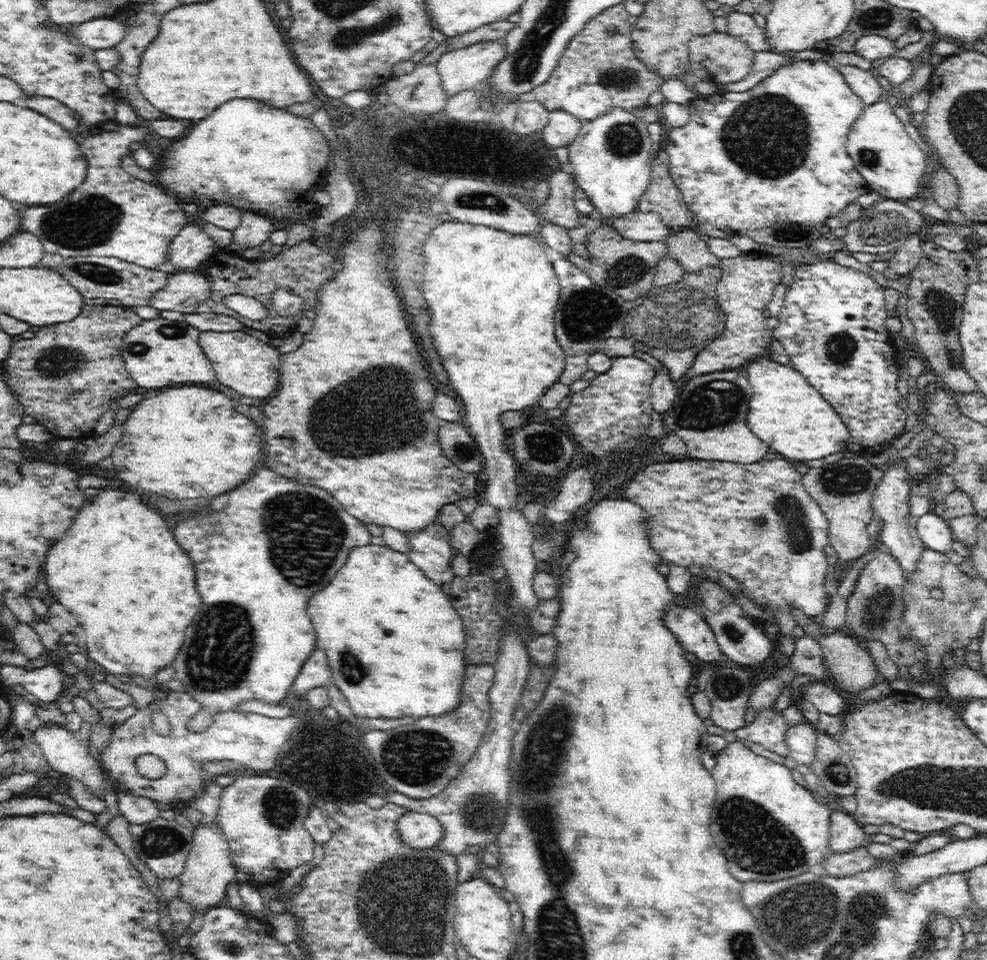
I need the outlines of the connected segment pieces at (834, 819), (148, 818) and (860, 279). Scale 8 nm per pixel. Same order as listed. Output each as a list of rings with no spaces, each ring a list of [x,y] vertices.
[[[842,810],[831,812],[829,835],[833,853],[848,852],[868,842],[863,827],[854,820],[853,815]]]
[[[120,792],[117,794],[117,802],[122,815],[131,825],[146,824],[156,820],[160,816],[160,810],[156,802],[142,796],[136,796],[133,792]]]
[[[834,260],[804,264],[794,274],[777,316],[778,326],[772,330],[773,338],[779,340],[788,353],[791,367],[824,396],[847,426],[849,439],[846,450],[868,458],[880,452],[886,442],[900,436],[906,420],[904,410],[898,405],[902,400],[896,387],[900,364],[898,349],[886,327],[886,320],[892,314],[884,305],[883,290],[868,273],[842,266]]]

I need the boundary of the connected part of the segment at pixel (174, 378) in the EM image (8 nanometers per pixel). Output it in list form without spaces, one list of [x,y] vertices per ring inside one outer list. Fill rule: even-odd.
[[[156,320],[143,321],[126,333],[121,346],[121,355],[128,369],[130,376],[136,381],[138,388],[166,388],[166,386],[208,384],[216,380],[215,370],[212,361],[204,356],[200,348],[199,338],[201,330],[192,327],[184,320]]]

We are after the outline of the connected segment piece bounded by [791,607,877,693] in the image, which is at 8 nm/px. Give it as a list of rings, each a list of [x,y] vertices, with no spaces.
[[[791,608],[791,614],[798,625],[803,627],[806,635],[811,635],[818,639],[820,648],[824,657],[824,667],[827,668],[829,676],[832,678],[832,684],[835,689],[845,690],[846,692],[858,692],[867,689],[874,684],[877,668],[874,660],[870,657],[868,650],[859,638],[856,638],[845,631],[834,632],[823,636],[819,630],[819,621],[809,617],[804,612]]]

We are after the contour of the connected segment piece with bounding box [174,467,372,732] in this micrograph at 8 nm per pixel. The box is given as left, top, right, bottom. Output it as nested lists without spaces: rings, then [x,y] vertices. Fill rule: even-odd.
[[[268,467],[261,468],[249,477],[248,482],[244,482],[242,486],[238,486],[236,490],[230,492],[230,498],[228,499],[228,506],[224,508],[224,512],[214,512],[210,514],[208,518],[192,518],[192,520],[184,520],[178,524],[178,528],[174,528],[174,538],[176,542],[180,544],[180,548],[190,556],[190,560],[194,562],[194,568],[196,568],[196,586],[198,586],[198,592],[202,596],[202,606],[196,614],[196,618],[192,620],[192,624],[188,626],[186,630],[186,642],[174,662],[176,666],[176,676],[174,678],[182,682],[184,688],[182,690],[188,692],[189,699],[198,703],[197,713],[192,720],[187,722],[187,729],[192,732],[202,732],[206,730],[213,719],[213,714],[217,712],[232,711],[232,709],[244,700],[250,700],[252,698],[264,701],[269,704],[279,704],[280,701],[285,698],[288,689],[292,686],[292,683],[296,680],[302,665],[310,654],[314,652],[317,644],[316,633],[312,626],[312,621],[306,614],[306,606],[308,606],[308,600],[316,590],[324,588],[324,584],[328,584],[328,578],[332,578],[338,568],[342,568],[342,564],[346,562],[348,558],[348,552],[350,548],[356,548],[358,546],[368,546],[371,544],[372,535],[369,530],[360,524],[356,518],[348,516],[348,512],[340,506],[338,500],[334,500],[330,494],[326,494],[324,490],[320,488],[312,488],[309,484],[300,484],[293,480],[293,478],[286,478],[276,474]],[[280,576],[284,576],[284,580],[288,580],[286,584],[280,582]],[[290,578],[302,578],[306,580],[308,584],[300,586],[300,584],[292,584]]]

